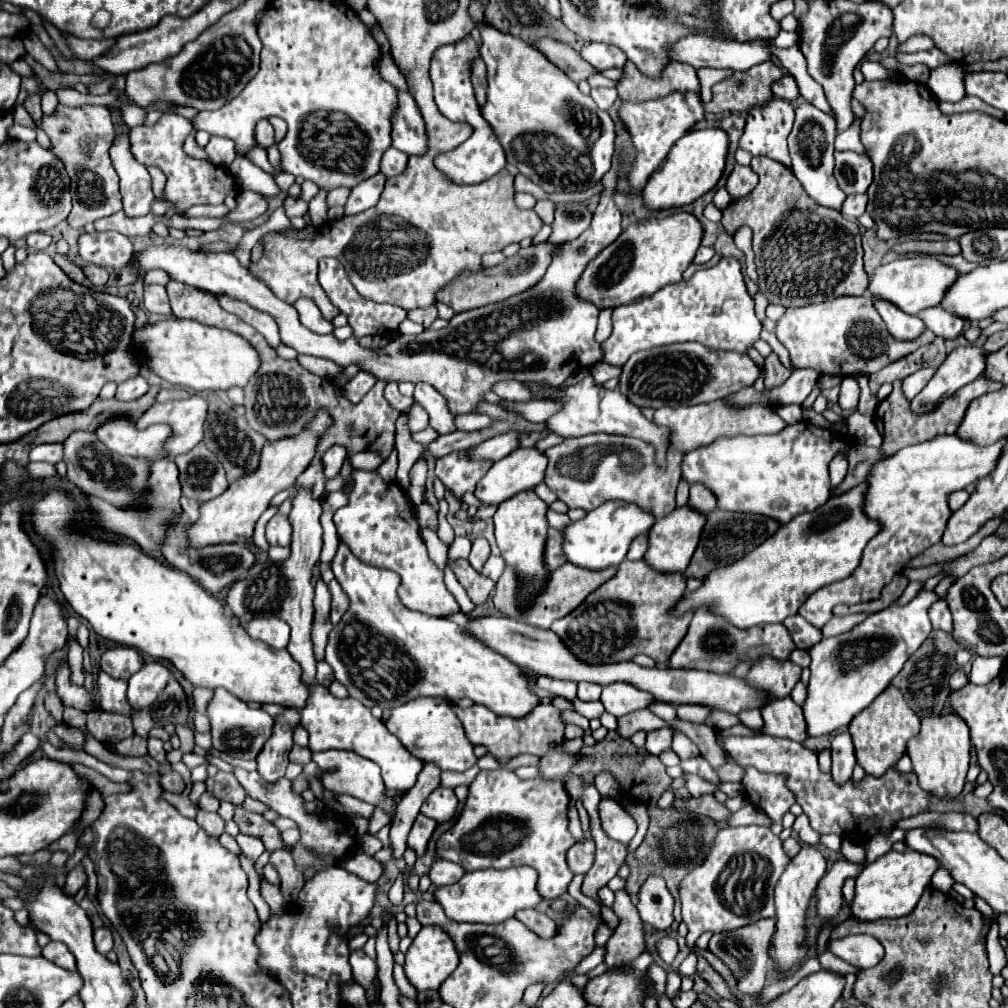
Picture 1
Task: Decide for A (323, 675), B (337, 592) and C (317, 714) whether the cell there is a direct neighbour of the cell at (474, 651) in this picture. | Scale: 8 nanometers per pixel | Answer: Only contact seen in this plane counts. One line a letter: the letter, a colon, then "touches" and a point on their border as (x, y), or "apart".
A: touches (330, 667)
B: touches (348, 599)
C: touches (359, 701)

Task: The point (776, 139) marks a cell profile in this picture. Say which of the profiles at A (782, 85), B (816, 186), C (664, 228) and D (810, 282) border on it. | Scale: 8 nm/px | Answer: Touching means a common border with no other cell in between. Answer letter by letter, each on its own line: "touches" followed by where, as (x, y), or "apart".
A: touches (782, 99)
B: touches (787, 139)
C: apart
D: touches (774, 161)

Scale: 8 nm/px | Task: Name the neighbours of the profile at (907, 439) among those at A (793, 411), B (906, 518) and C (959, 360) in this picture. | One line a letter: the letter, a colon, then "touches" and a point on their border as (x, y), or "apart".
A: apart
B: touches (919, 443)
C: touches (941, 401)

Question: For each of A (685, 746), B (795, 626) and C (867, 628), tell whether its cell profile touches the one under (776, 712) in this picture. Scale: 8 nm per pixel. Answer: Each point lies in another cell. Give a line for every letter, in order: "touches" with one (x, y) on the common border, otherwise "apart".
A: apart
B: apart
C: touches (804, 721)

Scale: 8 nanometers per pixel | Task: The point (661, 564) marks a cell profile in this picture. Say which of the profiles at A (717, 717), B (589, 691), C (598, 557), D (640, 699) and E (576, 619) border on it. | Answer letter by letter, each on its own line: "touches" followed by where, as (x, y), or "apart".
A: apart
B: apart
C: touches (650, 526)
D: apart
E: touches (658, 570)

